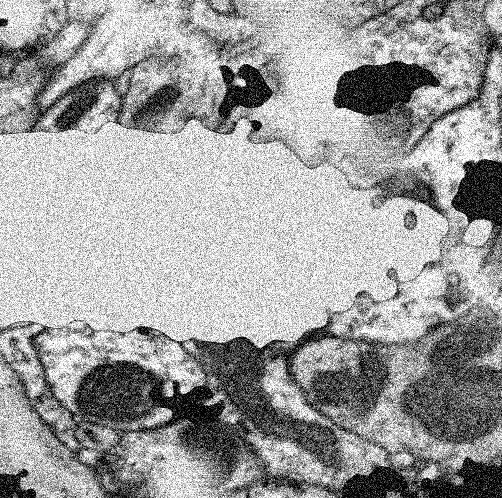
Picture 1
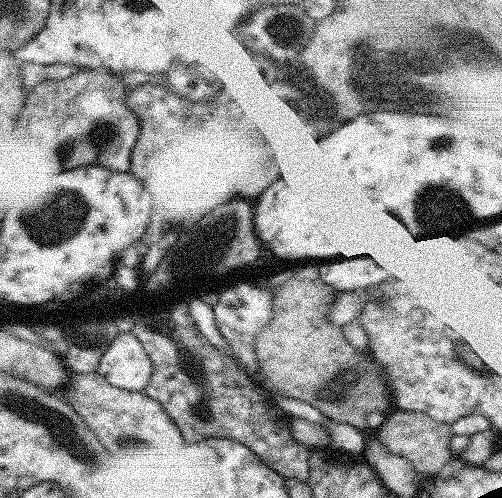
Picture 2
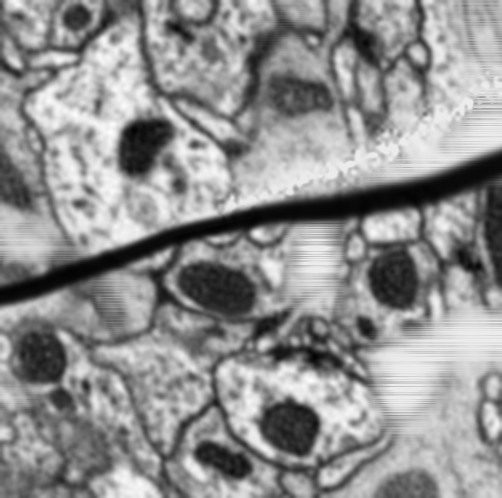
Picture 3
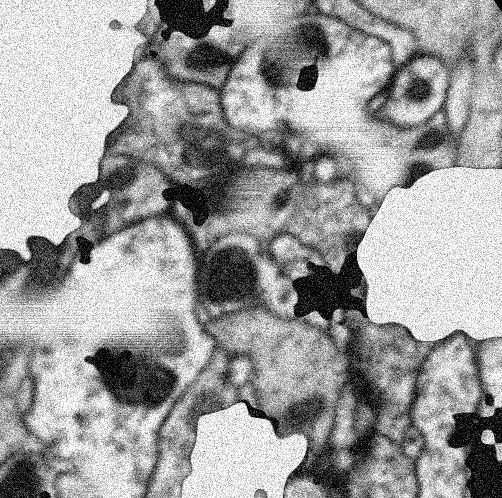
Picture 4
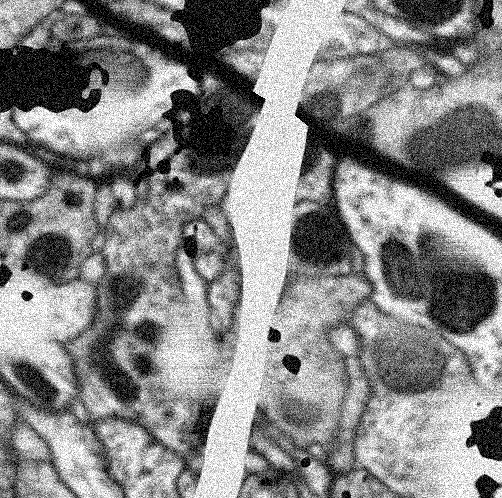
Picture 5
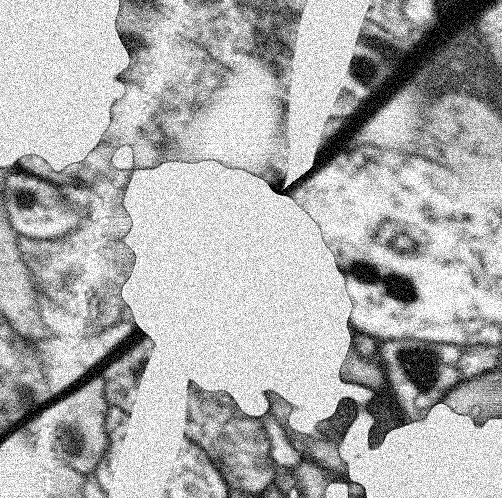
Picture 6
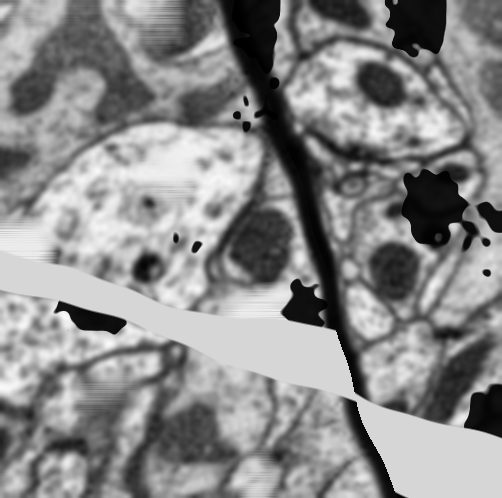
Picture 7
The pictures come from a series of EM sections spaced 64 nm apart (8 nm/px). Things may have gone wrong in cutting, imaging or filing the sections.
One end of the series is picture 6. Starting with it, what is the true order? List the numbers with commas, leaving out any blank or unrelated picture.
6, 7, 3, 2, 4, 5, 1

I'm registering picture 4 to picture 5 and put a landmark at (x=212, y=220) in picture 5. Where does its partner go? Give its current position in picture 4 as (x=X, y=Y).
(x=265, y=243)

